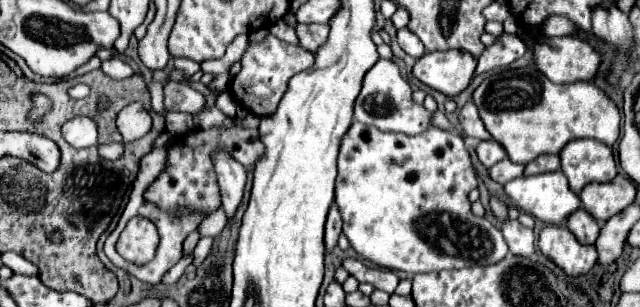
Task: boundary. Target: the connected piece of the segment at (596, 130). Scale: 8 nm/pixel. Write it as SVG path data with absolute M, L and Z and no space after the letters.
M534 66L490 74L472 98L488 132L504 144L516 164L528 164L540 154L558 154L576 138L594 138L612 146L620 134L620 110L600 88L590 82L554 84Z

